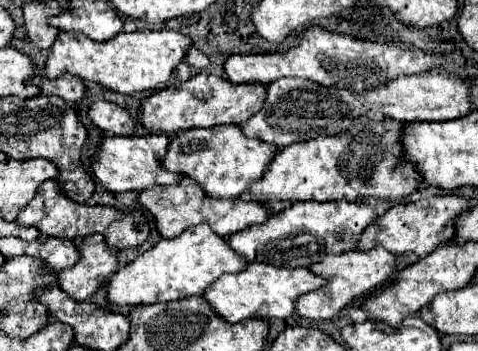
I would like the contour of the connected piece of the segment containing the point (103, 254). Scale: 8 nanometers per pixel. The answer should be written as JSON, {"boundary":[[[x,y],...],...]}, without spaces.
{"boundary":[[[101,235],[85,237],[77,249],[79,261],[57,275],[57,285],[71,299],[85,301],[117,271],[117,253],[103,243]]]}

